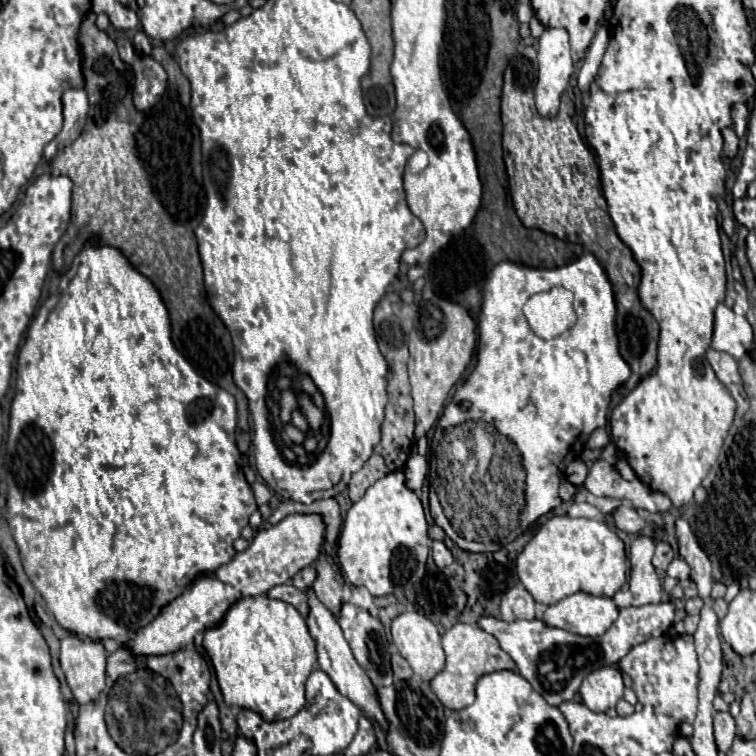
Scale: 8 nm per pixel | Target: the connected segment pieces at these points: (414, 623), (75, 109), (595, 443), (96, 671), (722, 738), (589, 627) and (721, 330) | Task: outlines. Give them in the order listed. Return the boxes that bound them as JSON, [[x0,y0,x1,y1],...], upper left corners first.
[[392,613,444,683],[44,89,88,159],[586,427,608,449],[60,635,106,705],[714,713,736,753],[542,593,618,637],[712,303,753,359]]

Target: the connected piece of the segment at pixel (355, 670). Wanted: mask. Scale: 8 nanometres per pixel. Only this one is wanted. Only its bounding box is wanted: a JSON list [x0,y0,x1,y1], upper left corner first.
[308,589,388,731]

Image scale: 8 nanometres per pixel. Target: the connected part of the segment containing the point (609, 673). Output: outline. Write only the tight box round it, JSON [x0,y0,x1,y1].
[580,667,622,713]

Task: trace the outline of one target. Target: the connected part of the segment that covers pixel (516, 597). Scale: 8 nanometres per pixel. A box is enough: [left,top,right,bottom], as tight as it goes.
[500,583,534,621]

